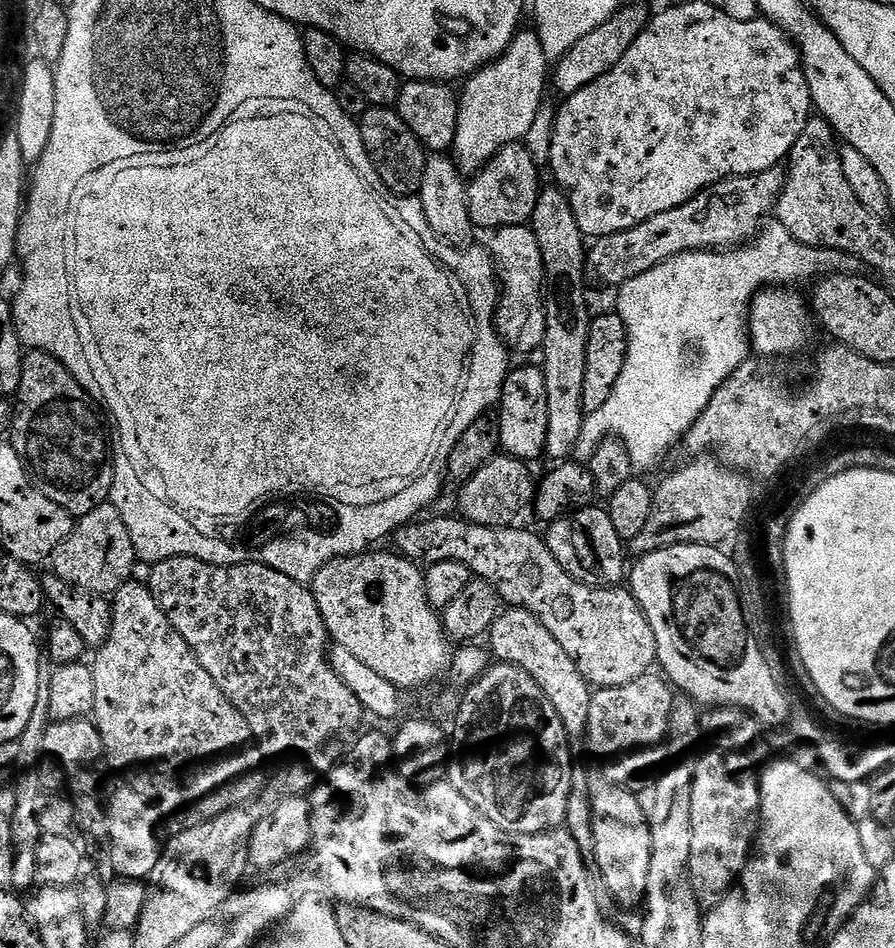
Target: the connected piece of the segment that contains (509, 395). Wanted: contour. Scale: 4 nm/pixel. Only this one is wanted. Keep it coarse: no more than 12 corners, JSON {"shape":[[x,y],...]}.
{"shape":[[543,367],[516,368],[498,405],[500,448],[515,460],[545,455]]}

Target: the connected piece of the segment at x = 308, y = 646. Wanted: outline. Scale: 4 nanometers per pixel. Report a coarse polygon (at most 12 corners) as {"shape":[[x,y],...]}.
{"shape":[[170,558],[146,583],[265,757],[365,719],[311,587]]}

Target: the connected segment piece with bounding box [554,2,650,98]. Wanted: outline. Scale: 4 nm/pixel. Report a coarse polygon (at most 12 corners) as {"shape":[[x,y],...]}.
{"shape":[[628,2],[555,65],[561,97],[605,76],[648,29]]}

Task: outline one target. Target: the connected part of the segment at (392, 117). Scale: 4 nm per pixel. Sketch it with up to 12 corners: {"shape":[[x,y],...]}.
{"shape":[[395,107],[358,116],[393,196],[415,197],[429,153]]}

